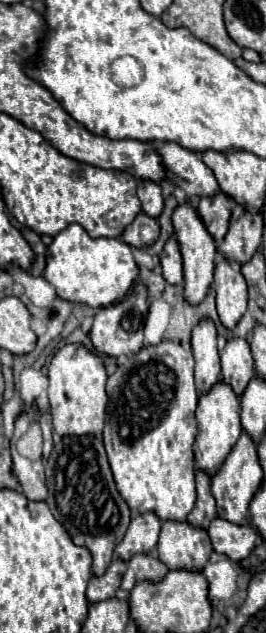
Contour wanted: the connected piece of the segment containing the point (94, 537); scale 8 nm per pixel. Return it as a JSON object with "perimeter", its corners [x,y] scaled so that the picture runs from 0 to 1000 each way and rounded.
{"perimeter":[[[241,689],[233,717],[203,711],[173,730],[173,768],[173,796],[195,812],[241,828],[278,859],[323,863],[346,872],[346,904],[391,907],[406,888],[421,888],[436,859],[489,828],[489,803],[436,771],[383,695],[361,689]]]}

